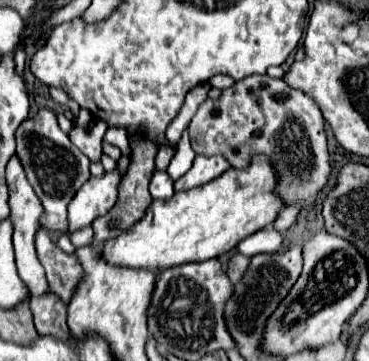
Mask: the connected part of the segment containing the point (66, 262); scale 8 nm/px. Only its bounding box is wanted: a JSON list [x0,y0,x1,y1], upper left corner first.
[35,228,83,302]

